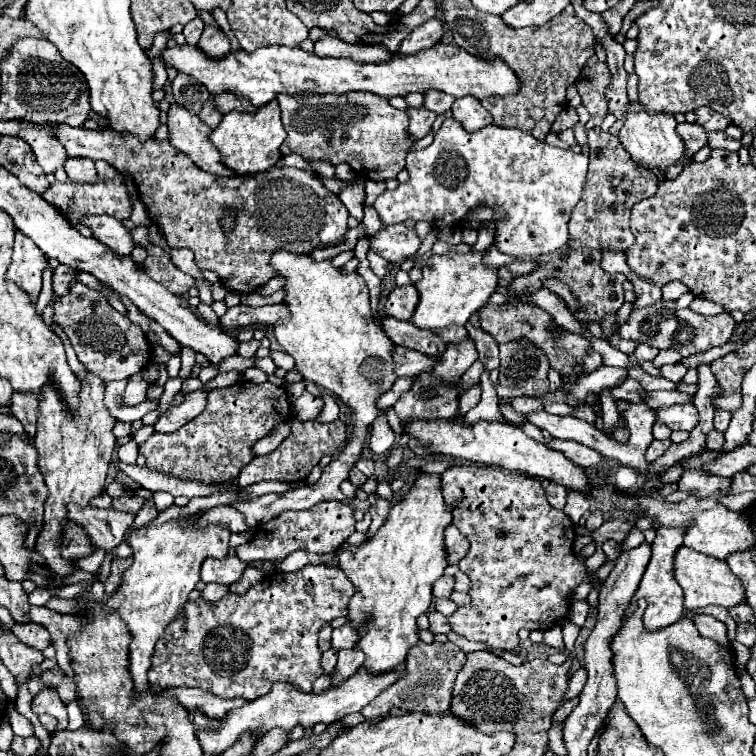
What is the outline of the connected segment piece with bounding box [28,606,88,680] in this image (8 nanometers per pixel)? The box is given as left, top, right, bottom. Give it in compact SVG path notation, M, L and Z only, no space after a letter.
M32 606L28 612L28 618L36 624L42 624L50 632L52 646L56 648L56 660L58 660L60 668L64 668L64 674L74 680L76 674L72 670L72 658L70 658L66 642L68 642L70 634L76 634L82 630L88 616L70 616L70 614L54 612L46 606Z

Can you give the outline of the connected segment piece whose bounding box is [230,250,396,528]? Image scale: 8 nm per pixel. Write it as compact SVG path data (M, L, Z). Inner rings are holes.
M276 250L272 254L272 266L280 276L288 280L284 286L284 304L288 304L292 312L290 320L274 326L278 344L296 360L296 370L304 376L304 380L310 380L336 394L352 410L354 428L352 438L342 454L322 470L322 476L316 484L292 488L284 494L266 494L248 502L230 504L244 514L250 528L272 520L284 510L306 510L324 500L338 500L350 504L352 508L360 508L361 511L366 508L369 510L371 505L368 500L362 501L357 496L347 498L340 492L340 482L348 476L348 472L342 472L342 468L350 470L358 460L366 440L366 430L380 414L376 402L396 382L392 360L394 344L374 322L368 288L360 274L340 274L340 268L334 268L328 260L314 262L310 256L292 256L284 250Z

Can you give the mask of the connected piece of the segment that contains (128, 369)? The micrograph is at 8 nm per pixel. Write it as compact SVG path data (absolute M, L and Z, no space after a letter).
M72 282L68 294L56 298L52 320L62 326L86 370L104 382L126 380L140 372L152 358L152 346L142 328L116 312L100 290L88 288L82 282Z

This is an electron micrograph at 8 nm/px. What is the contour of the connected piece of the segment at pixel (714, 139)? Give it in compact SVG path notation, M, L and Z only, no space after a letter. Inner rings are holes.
M710 132L710 134L708 134L708 146L710 146L710 148L732 150L732 152L738 152L738 150L740 150L740 142L728 138L724 132Z

